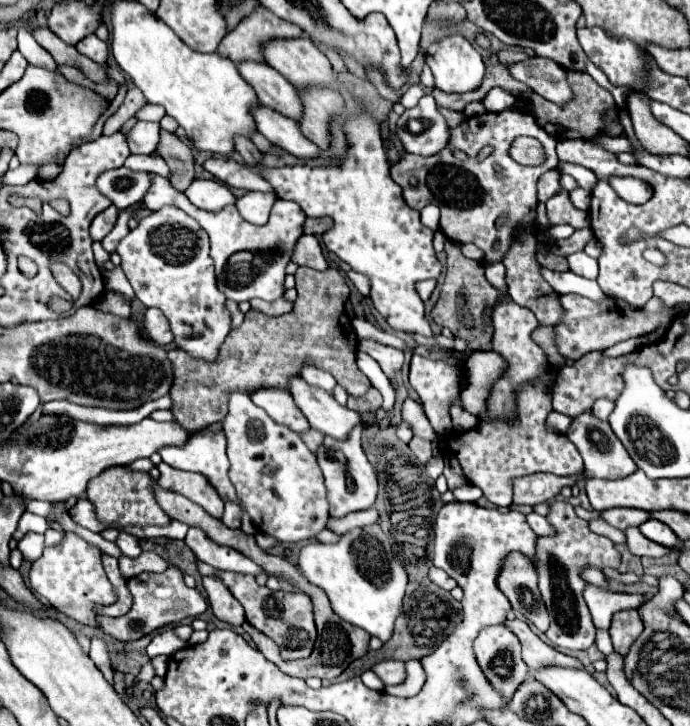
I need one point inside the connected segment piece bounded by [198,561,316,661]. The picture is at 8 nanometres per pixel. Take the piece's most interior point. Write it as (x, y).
(279, 614)

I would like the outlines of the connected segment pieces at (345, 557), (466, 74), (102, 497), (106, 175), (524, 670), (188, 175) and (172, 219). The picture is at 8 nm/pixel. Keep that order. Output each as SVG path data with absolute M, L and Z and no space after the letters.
M380 525L352 529L334 545L306 545L300 553L300 567L304 577L328 595L338 617L356 627L362 627L378 639L392 637L394 621L402 613L402 599L408 577L404 567L394 559L388 537L382 533Z
M462 35L436 41L426 55L436 87L444 93L466 93L482 85L486 65L476 47Z
M116 465L104 469L100 475L90 479L88 483L88 499L96 507L96 517L102 525L106 527L148 527L148 525L158 525L164 527L172 519L164 513L164 509L158 505L152 493L152 477L150 473L144 471L130 471L126 465Z
M118 167L100 173L96 179L96 187L118 209L126 209L142 201L146 189L150 187L150 177L148 173L134 173L126 167Z
M488 625L478 633L478 637L474 641L474 653L476 653L476 659L482 665L482 671L486 673L486 677L490 681L494 681L494 687L506 697L506 701L510 701L514 689L522 681L526 681L526 677L530 673L526 663L520 657L518 637L514 633L510 633L510 629L506 625Z
M162 131L158 151L162 159L168 163L172 169L172 185L176 189L188 189L188 185L194 181L194 155L192 149L180 141L174 133Z
M162 207L160 211L150 213L148 217L140 219L138 227L132 229L118 245L116 249L122 257L122 271L126 273L130 285L134 287L136 297L146 307L158 307L164 311L164 315L170 321L170 329L174 333L174 343L192 357L200 357L206 361L212 361L218 353L218 347L230 333L230 315L224 309L226 297L216 287L216 275L214 275L214 261L210 257L208 247L208 233L194 221L190 215L186 215L178 207Z

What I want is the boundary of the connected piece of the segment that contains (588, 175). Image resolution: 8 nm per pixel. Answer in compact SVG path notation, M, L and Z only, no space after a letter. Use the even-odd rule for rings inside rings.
M560 163L562 167L562 173L568 173L572 175L580 187L584 187L586 191L592 191L592 187L596 185L596 175L586 169L586 167L580 167L580 165L570 165L570 163Z

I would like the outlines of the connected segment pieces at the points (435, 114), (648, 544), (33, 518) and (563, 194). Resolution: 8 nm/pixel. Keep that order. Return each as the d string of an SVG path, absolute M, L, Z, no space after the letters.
M424 95L414 109L406 109L396 125L404 149L414 155L436 155L450 141L450 127L438 111L434 97Z
M632 527L632 529L626 529L626 543L628 543L628 549L630 553L638 555L638 557L662 557L662 555L668 555L672 549L664 547L664 545L656 545L654 541L648 541L638 527Z
M24 512L18 522L18 527L13 538L19 541L28 532L44 534L49 528L62 530L60 524L57 522L48 524L44 517L34 515L30 512Z
M562 187L554 197L550 197L546 201L546 209L548 209L548 217L550 217L550 223L552 225L558 225L558 223L568 223L572 225L574 229L584 229L584 227L590 227L590 215L588 211L582 211L582 209L576 209L570 201L570 195L568 191Z

